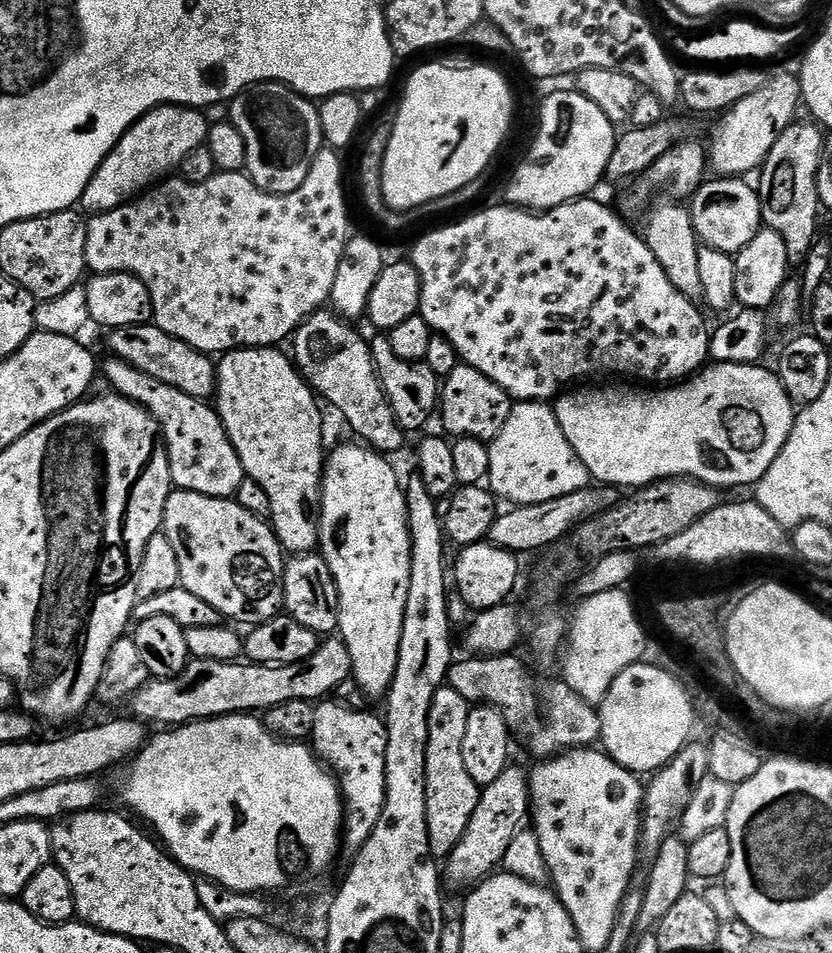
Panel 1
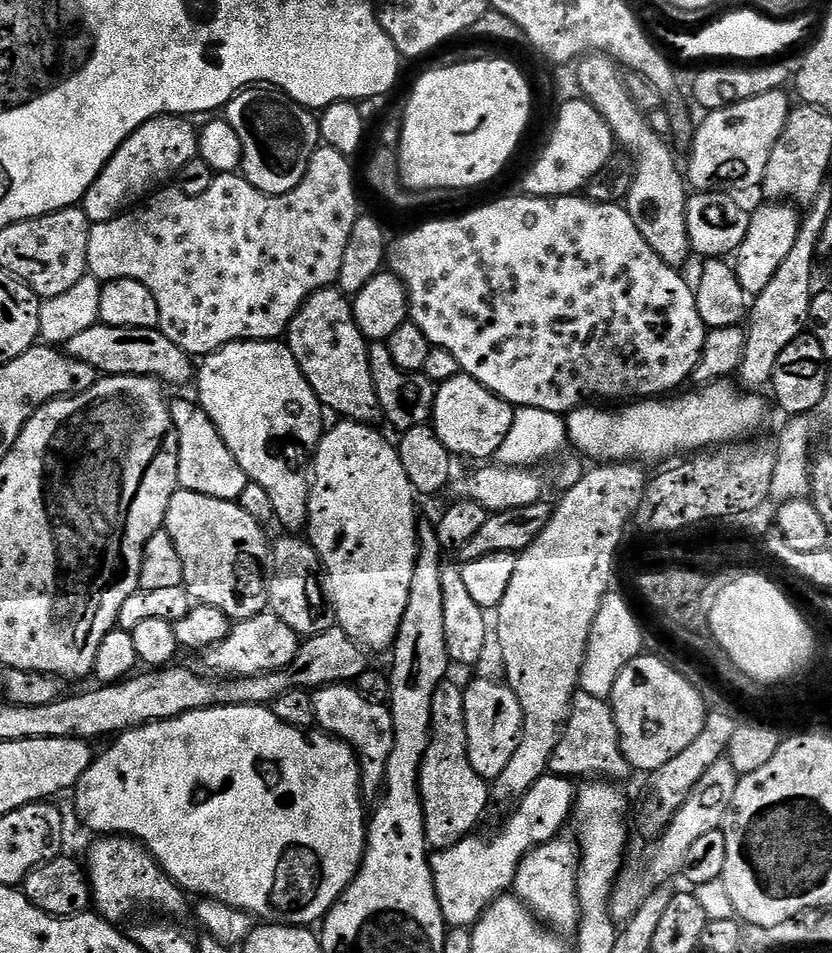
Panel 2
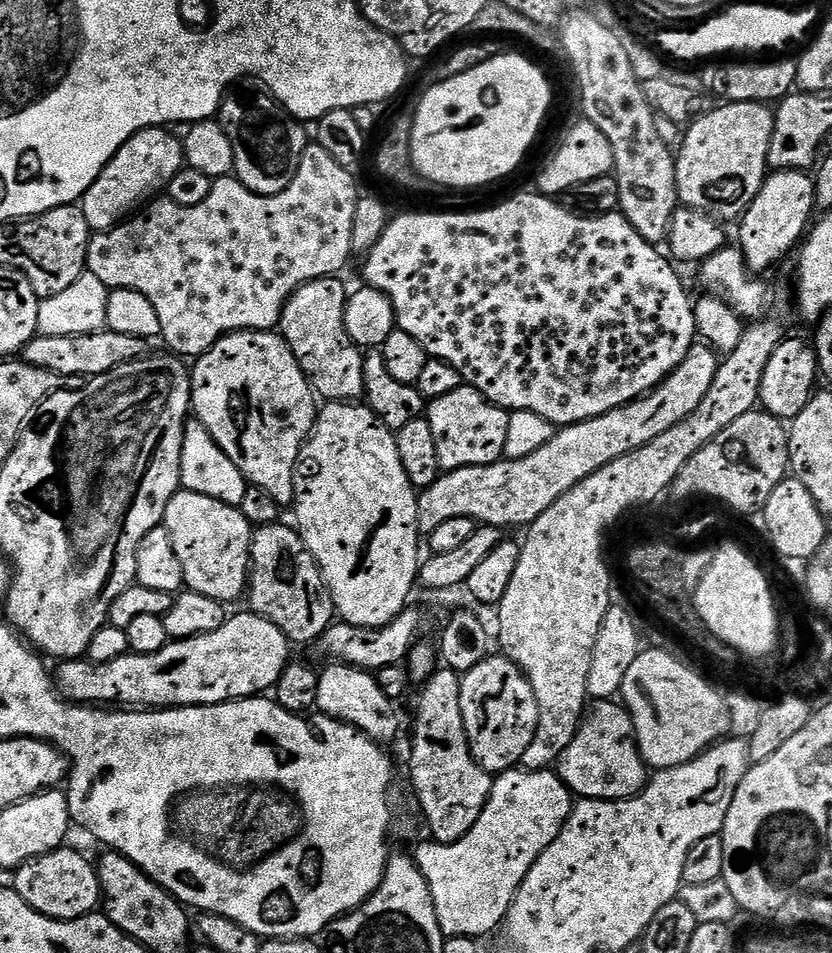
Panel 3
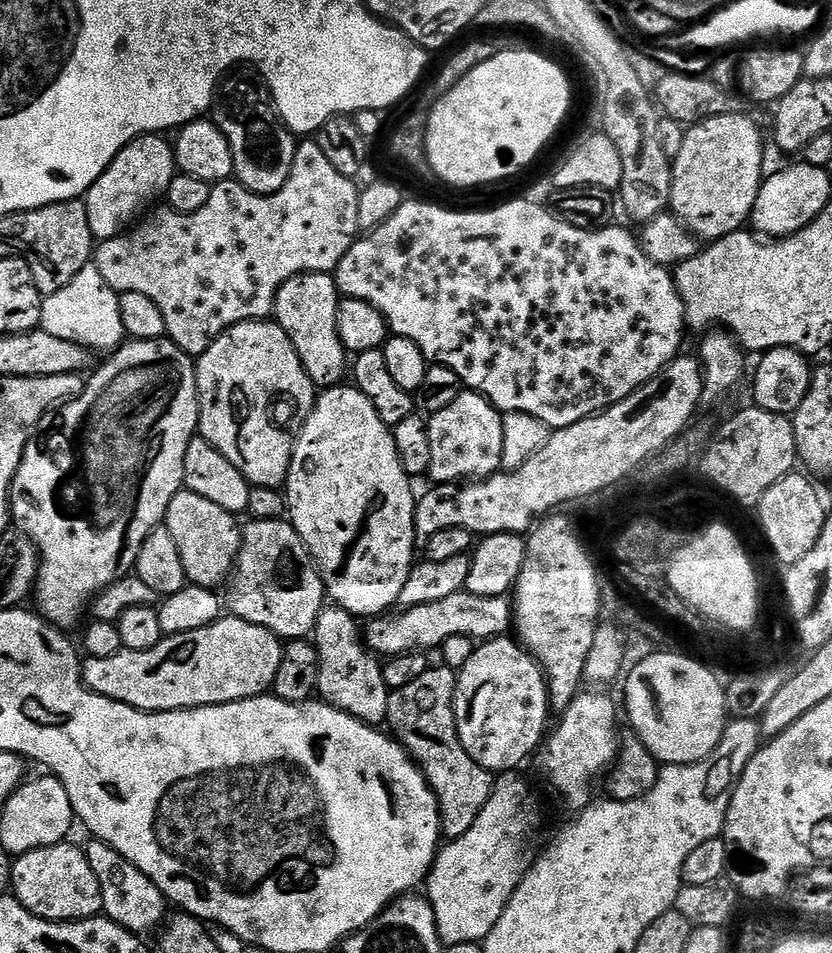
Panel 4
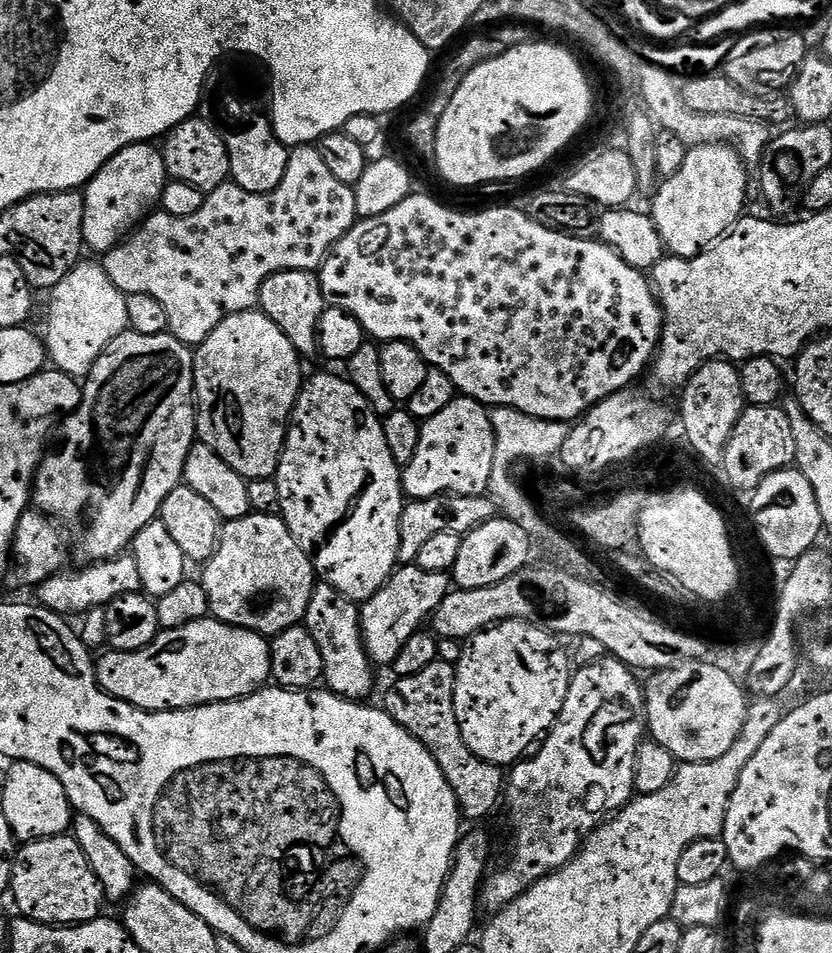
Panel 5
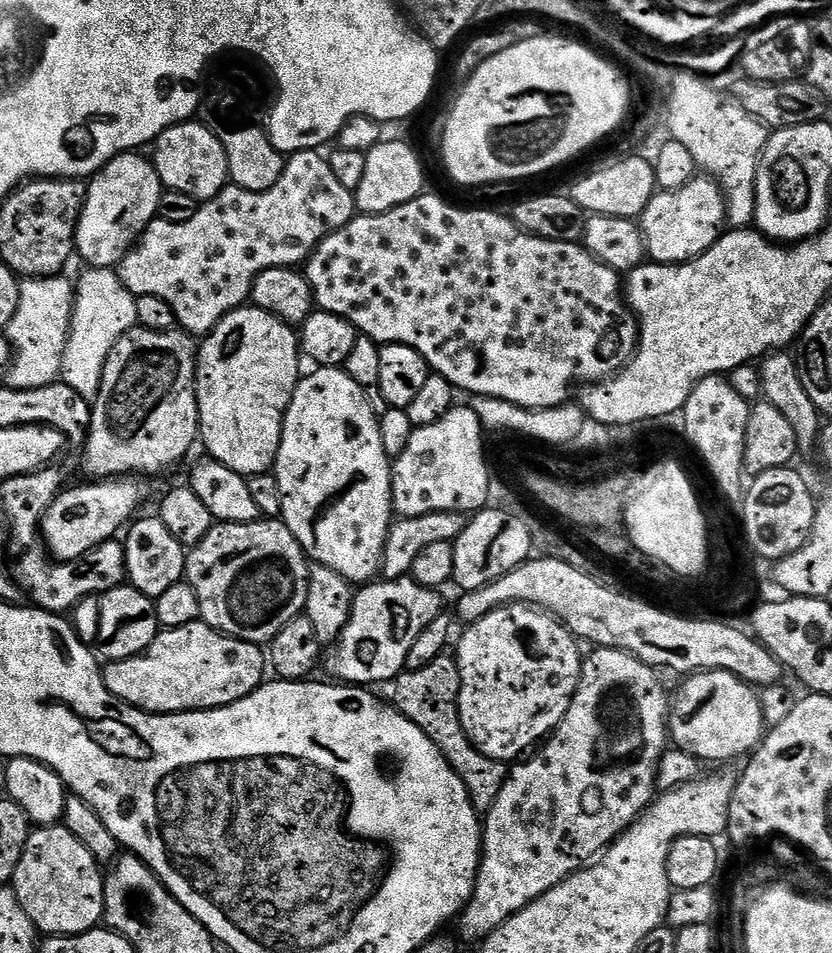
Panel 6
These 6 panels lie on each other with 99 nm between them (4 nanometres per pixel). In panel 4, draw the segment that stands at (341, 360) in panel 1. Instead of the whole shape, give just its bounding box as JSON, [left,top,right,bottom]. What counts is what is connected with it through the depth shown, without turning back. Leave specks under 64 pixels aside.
[274,272,350,390]

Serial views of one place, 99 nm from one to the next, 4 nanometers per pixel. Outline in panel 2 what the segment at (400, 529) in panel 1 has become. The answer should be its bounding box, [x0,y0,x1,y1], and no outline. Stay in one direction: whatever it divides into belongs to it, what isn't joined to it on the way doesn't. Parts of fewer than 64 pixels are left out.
[306,419,418,653]

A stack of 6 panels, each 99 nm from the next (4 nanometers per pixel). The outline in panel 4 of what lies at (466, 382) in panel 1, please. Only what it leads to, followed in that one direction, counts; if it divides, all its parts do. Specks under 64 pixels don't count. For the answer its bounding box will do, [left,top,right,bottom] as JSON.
[427,390,504,485]

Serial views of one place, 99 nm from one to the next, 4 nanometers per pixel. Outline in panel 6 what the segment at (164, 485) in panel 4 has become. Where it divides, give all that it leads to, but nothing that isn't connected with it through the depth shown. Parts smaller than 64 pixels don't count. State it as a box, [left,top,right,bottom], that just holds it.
[82,326,198,477]

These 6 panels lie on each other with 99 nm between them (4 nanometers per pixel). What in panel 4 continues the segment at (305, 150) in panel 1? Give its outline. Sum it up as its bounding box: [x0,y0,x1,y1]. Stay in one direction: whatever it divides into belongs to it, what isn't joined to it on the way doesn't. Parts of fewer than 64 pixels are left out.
[210,74,298,196]

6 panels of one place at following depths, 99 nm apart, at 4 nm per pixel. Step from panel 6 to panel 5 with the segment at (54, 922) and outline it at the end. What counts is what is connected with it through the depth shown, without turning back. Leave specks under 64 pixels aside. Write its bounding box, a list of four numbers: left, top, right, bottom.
[10,834,106,926]

